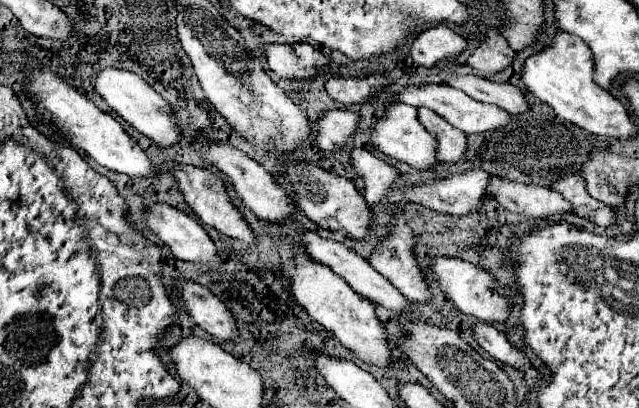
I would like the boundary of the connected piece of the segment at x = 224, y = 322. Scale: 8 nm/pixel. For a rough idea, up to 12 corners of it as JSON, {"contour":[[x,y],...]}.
{"contour":[[178,282],[188,312],[220,342],[238,338],[236,316],[196,282]]}

